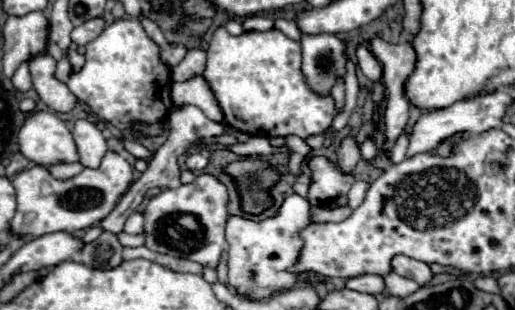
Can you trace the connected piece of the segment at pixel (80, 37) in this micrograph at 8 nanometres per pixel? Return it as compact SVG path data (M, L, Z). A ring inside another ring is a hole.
M92 18L92 20L80 24L72 30L72 34L70 34L72 42L78 44L78 46L86 46L88 42L92 42L102 32L102 28L104 28L104 20L102 18Z

